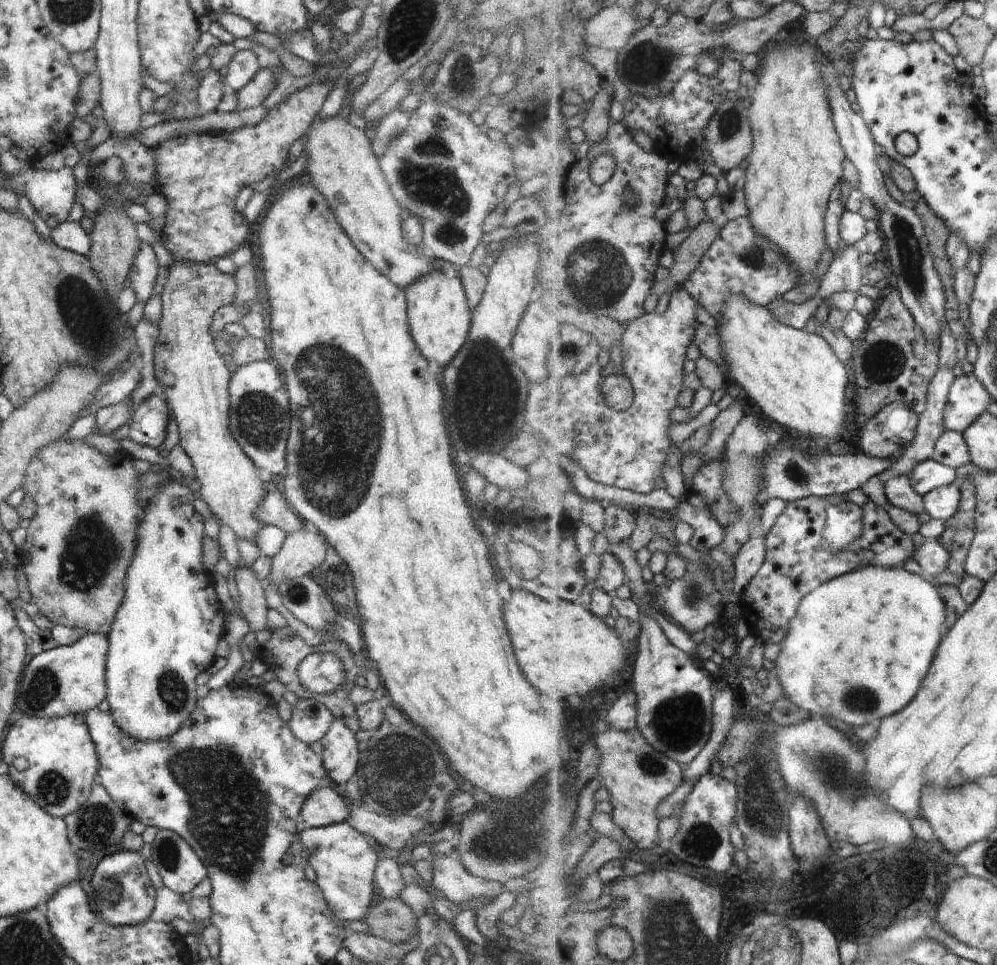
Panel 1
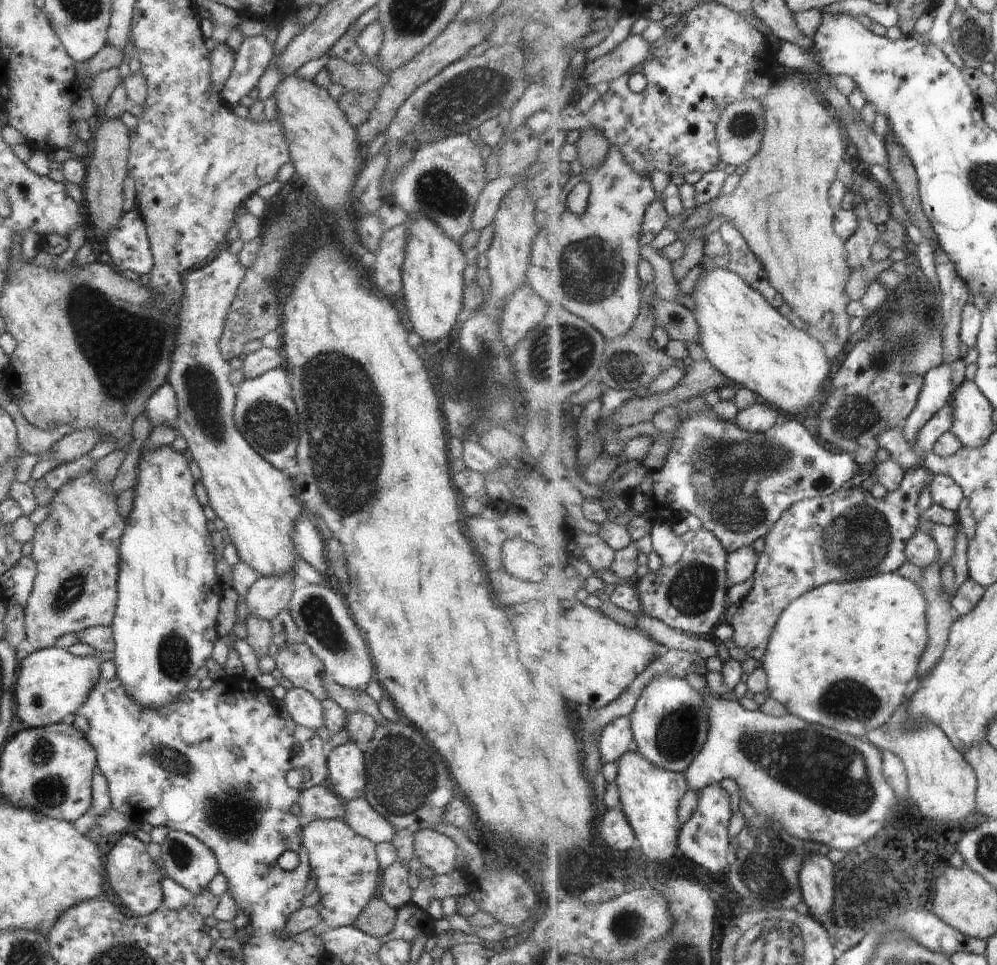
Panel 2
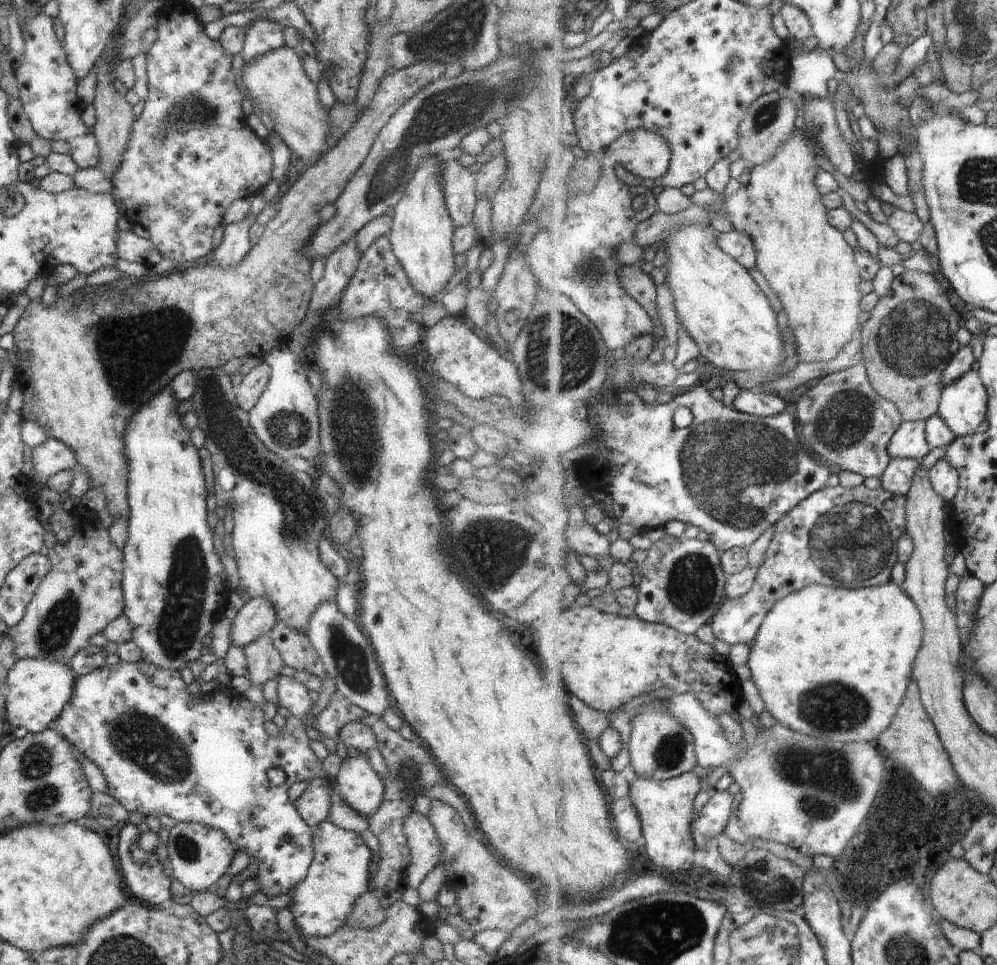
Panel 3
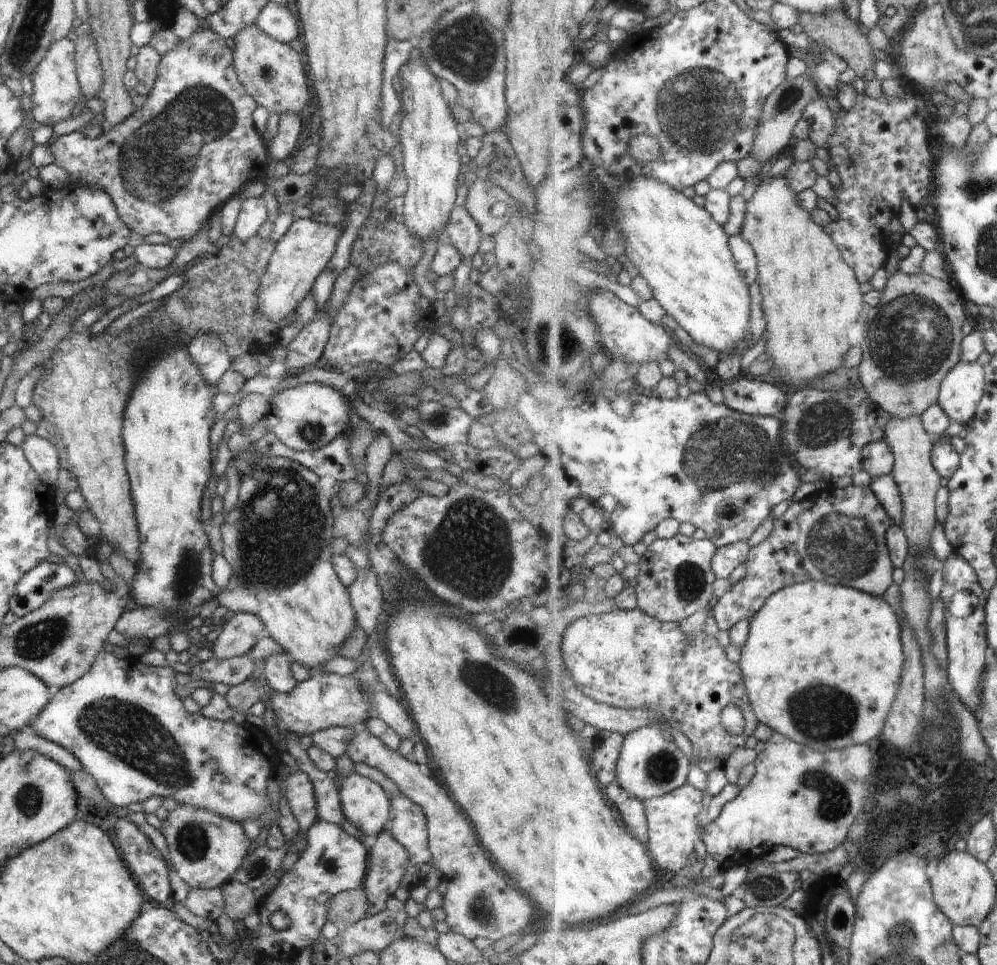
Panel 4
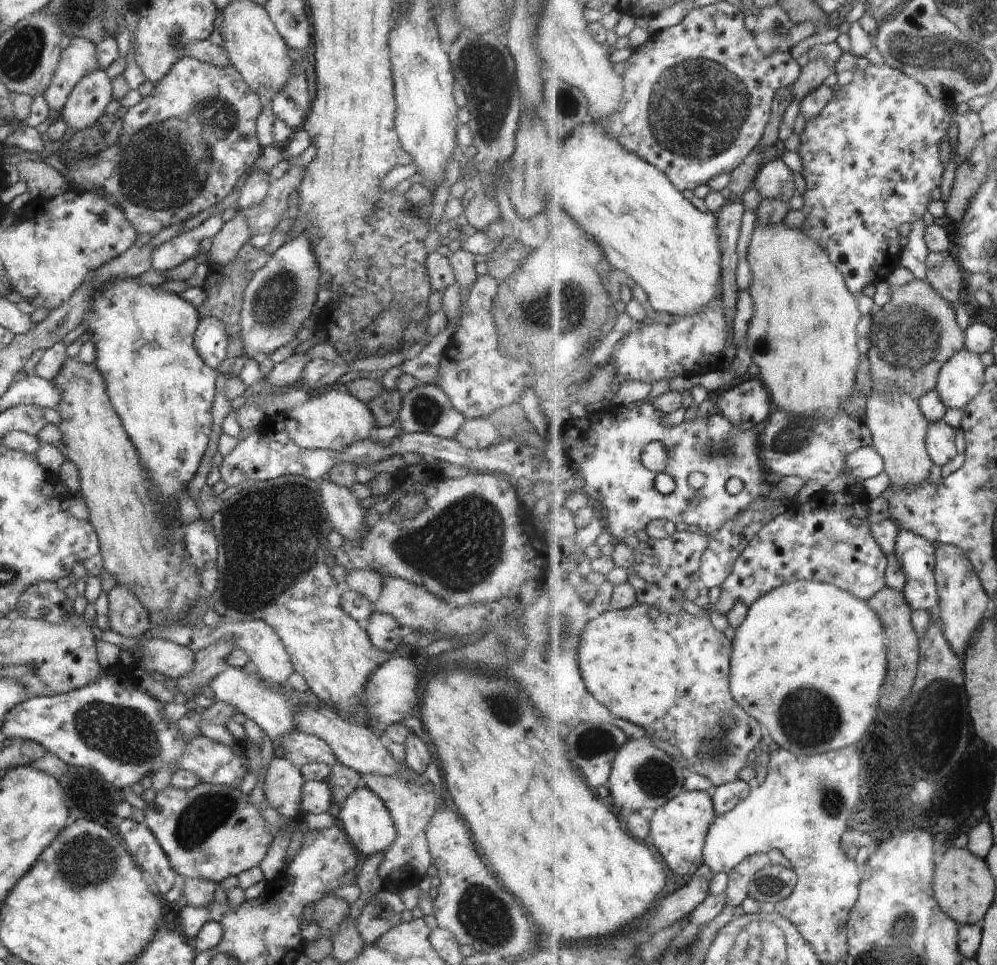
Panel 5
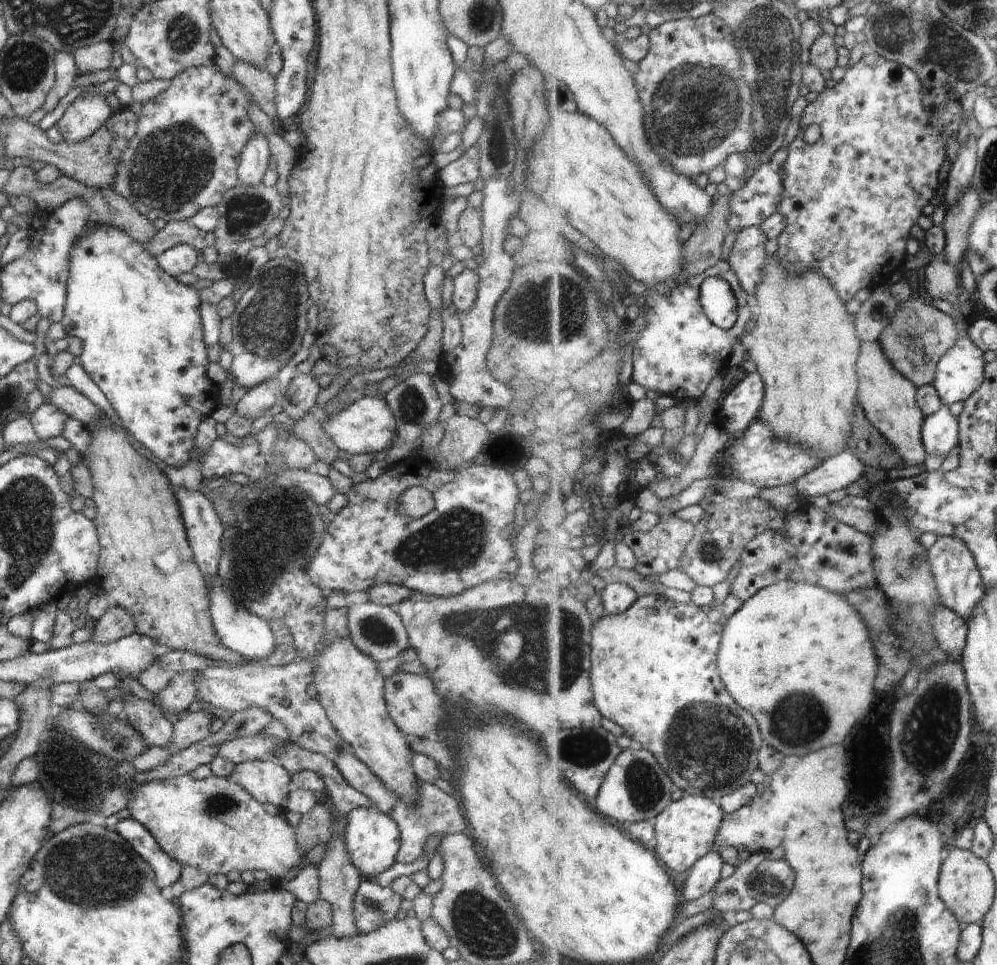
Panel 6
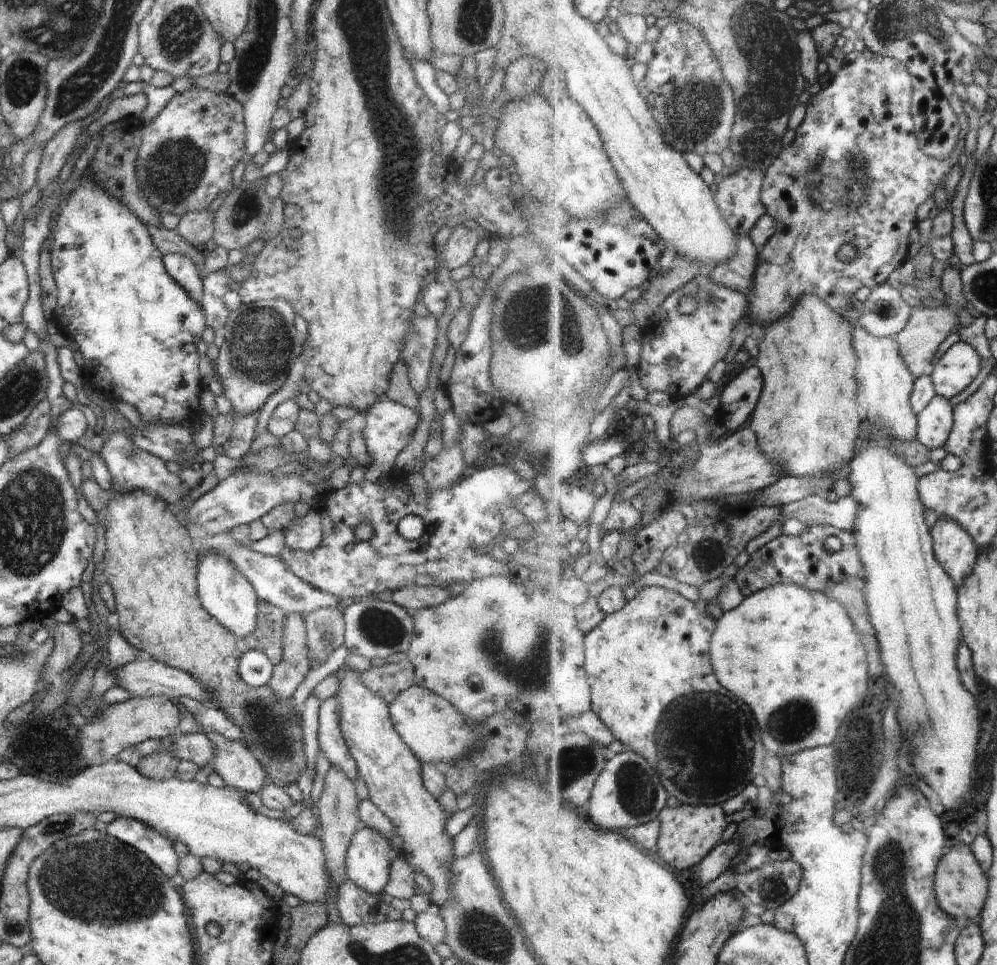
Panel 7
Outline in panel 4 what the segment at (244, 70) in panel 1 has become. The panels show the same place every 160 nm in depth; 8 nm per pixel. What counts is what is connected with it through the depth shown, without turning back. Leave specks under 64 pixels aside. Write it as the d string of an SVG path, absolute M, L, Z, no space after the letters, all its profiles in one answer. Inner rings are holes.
M269 2L258 15L256 24L272 38L283 43L301 38L300 22L291 5Z

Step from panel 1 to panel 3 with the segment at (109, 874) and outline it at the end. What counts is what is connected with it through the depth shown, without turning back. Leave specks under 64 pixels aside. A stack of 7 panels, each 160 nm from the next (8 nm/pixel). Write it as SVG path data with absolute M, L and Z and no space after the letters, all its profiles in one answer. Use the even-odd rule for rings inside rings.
M127 823L120 830L118 836L118 858L120 860L120 868L125 890L130 891L133 897L139 898L146 906L160 906L161 904L169 904L171 902L171 882L172 878L164 874L164 866L159 862L159 858L155 852L144 852L138 846L138 838L140 834L137 828Z

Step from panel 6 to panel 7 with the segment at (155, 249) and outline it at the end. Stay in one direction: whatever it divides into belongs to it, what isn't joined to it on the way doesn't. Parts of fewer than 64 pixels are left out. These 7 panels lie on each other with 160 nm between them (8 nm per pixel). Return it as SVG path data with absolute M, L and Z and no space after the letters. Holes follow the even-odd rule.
M208 209L187 212L181 216L179 225L175 228L177 233L186 240L187 243L196 248L203 248L204 244L213 238L215 231L216 212Z

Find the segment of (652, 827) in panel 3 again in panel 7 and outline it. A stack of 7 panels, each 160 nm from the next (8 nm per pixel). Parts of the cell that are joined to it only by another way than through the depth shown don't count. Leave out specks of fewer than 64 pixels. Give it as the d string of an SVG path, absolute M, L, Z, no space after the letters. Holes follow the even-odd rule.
M681 805L668 807L661 814L661 837L657 855L680 870L700 866L701 862L720 844L728 828L727 810L723 805Z

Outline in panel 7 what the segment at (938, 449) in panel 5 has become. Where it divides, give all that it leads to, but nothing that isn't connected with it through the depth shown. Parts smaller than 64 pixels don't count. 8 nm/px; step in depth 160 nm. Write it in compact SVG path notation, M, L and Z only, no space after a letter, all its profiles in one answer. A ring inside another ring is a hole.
M936 395L930 406L919 414L919 436L930 450L944 449L955 428L955 407L943 396Z

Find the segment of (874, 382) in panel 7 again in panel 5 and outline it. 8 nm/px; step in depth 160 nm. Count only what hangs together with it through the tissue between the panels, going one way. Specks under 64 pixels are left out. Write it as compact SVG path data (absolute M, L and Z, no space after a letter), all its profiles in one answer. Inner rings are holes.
M875 388L868 403L866 424L875 436L873 446L885 458L885 472L890 476L891 485L911 488L912 485L922 485L924 481L929 481L935 460L928 450L927 438L933 424L924 414L919 398L902 389L885 393Z

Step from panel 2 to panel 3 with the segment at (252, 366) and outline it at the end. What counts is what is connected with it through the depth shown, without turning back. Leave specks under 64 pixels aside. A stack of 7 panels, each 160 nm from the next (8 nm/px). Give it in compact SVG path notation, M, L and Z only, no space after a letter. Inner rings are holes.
M268 363L255 366L244 376L243 382L234 388L238 406L248 413L250 408L260 400L260 394L266 390L268 380L270 380Z

